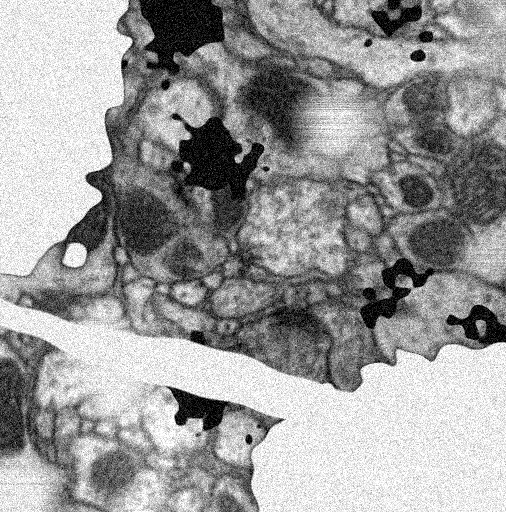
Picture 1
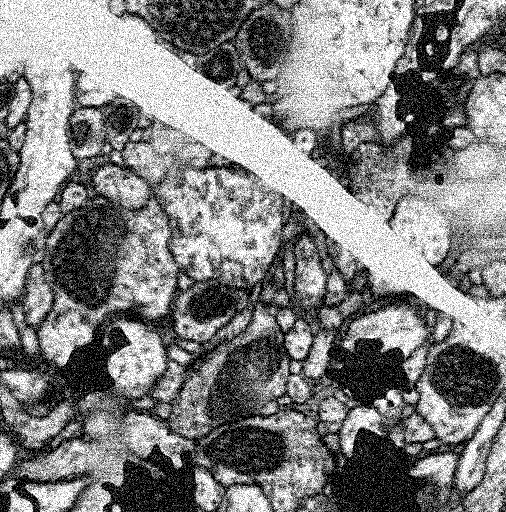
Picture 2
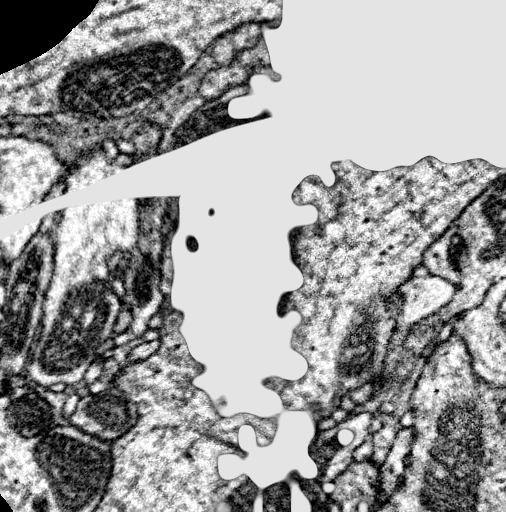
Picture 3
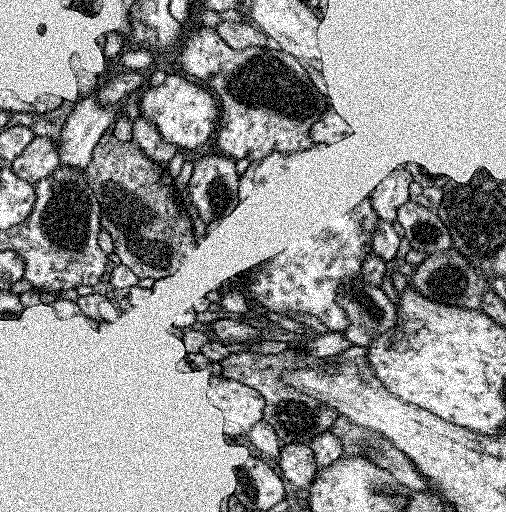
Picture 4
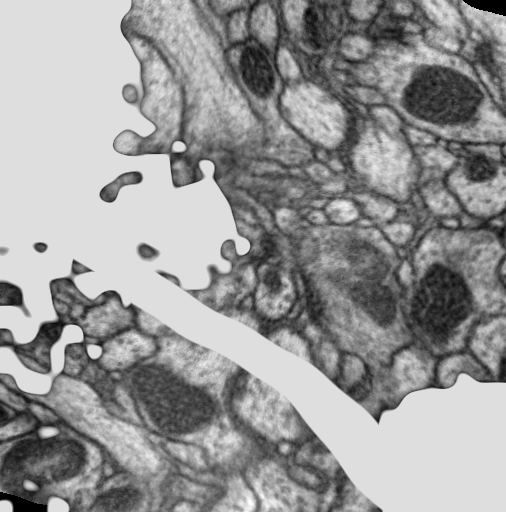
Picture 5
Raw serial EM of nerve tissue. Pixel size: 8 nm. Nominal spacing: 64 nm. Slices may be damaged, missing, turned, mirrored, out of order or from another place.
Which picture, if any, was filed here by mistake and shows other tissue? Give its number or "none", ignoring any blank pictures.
3

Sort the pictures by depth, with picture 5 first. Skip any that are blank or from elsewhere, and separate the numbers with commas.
5, 4, 2, 1

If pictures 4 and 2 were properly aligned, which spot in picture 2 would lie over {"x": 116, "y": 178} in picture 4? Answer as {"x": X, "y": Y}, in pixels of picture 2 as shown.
{"x": 204, "y": 411}

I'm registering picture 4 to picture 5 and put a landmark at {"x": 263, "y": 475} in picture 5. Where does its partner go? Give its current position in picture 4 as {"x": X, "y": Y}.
{"x": 172, "y": 41}

